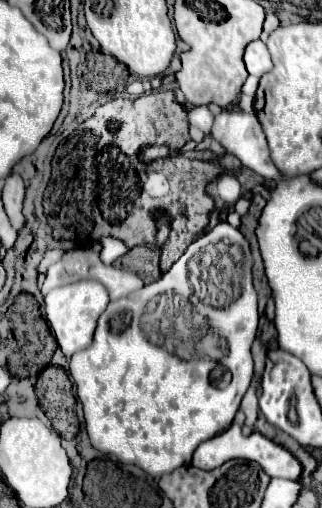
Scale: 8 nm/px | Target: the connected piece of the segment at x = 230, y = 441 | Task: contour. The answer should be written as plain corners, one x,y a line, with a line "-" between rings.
233,423
229,429
225,429
217,437
201,443
193,453
193,463
191,465
197,467
197,469
203,469
203,471
211,471
211,469
217,469
219,465
223,465
223,461
229,461
229,459
235,459
235,457
257,461
271,477
283,477
283,479
295,479
297,481
299,475
301,475
299,461
287,449
269,441
261,433
251,433
249,437
245,437
243,431
241,431
241,425
237,425
237,423

